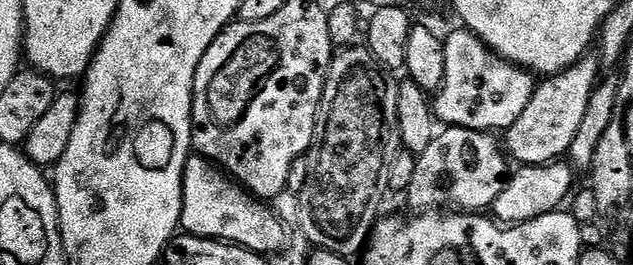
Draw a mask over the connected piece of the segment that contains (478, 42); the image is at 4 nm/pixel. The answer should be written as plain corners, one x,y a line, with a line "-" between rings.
458,28
451,35
446,35
445,48
445,80
434,91
433,105
436,119
444,127
456,126
470,130
486,130
488,132
505,132
513,124
517,124
517,116
529,108
529,100
537,85
536,75
522,66
515,66
500,54
495,54
483,41
466,28

